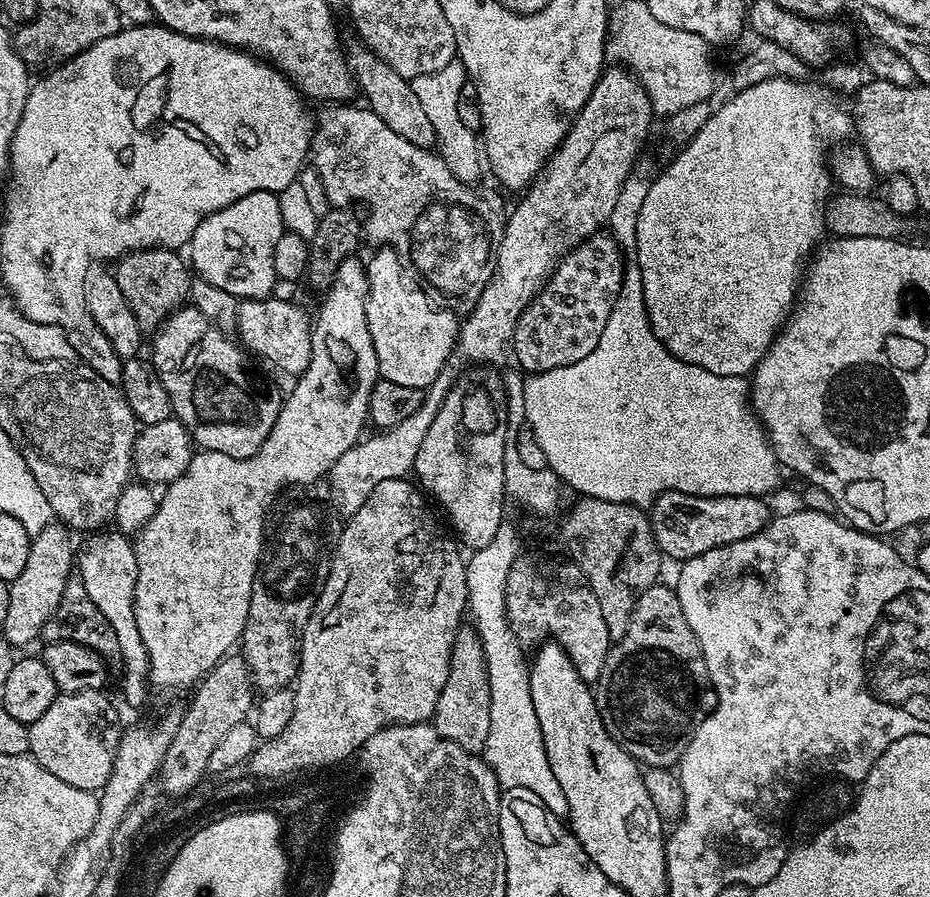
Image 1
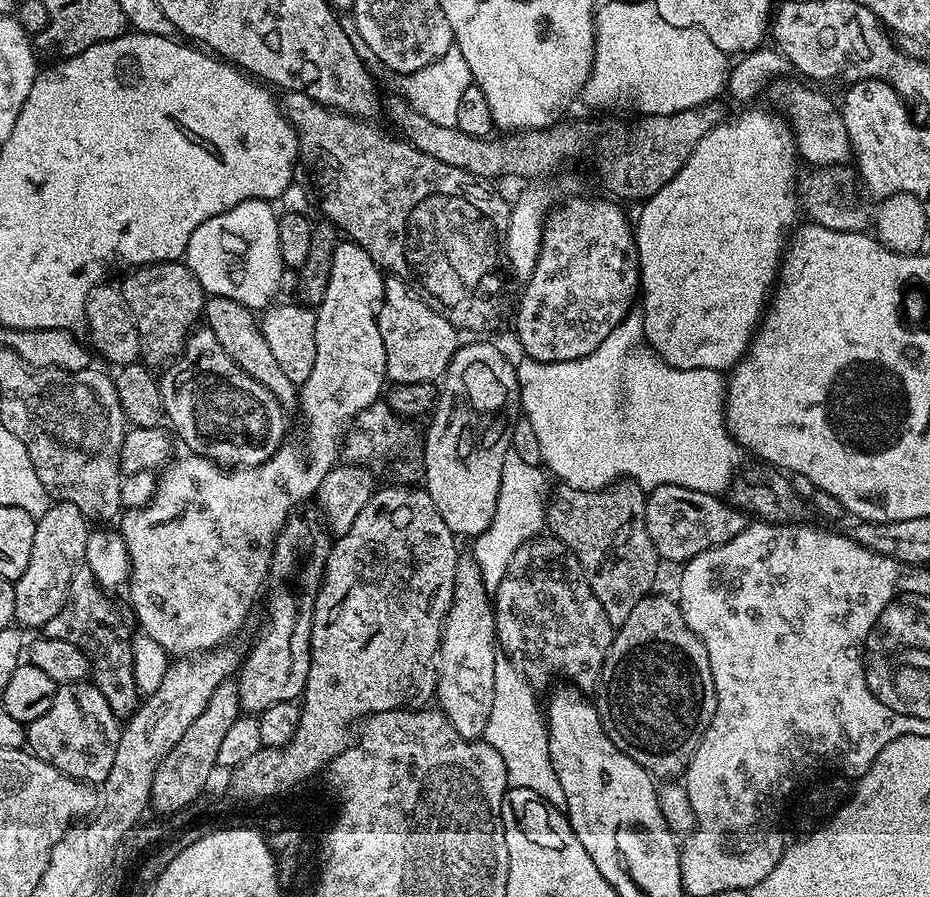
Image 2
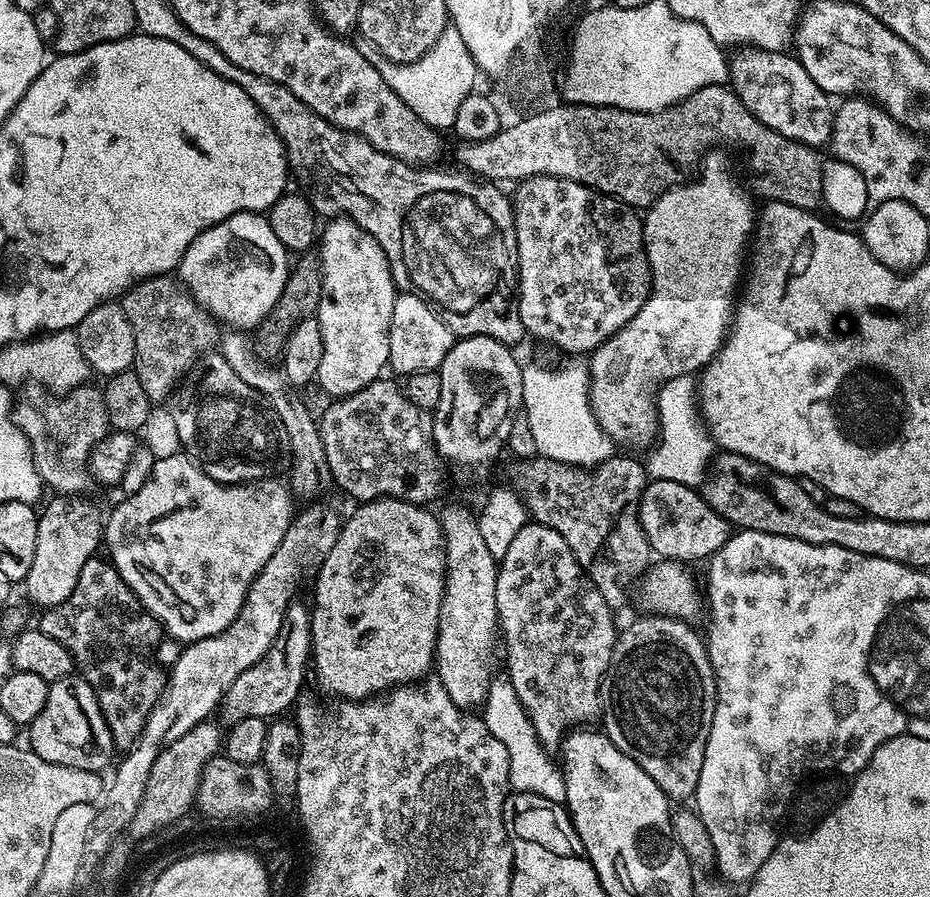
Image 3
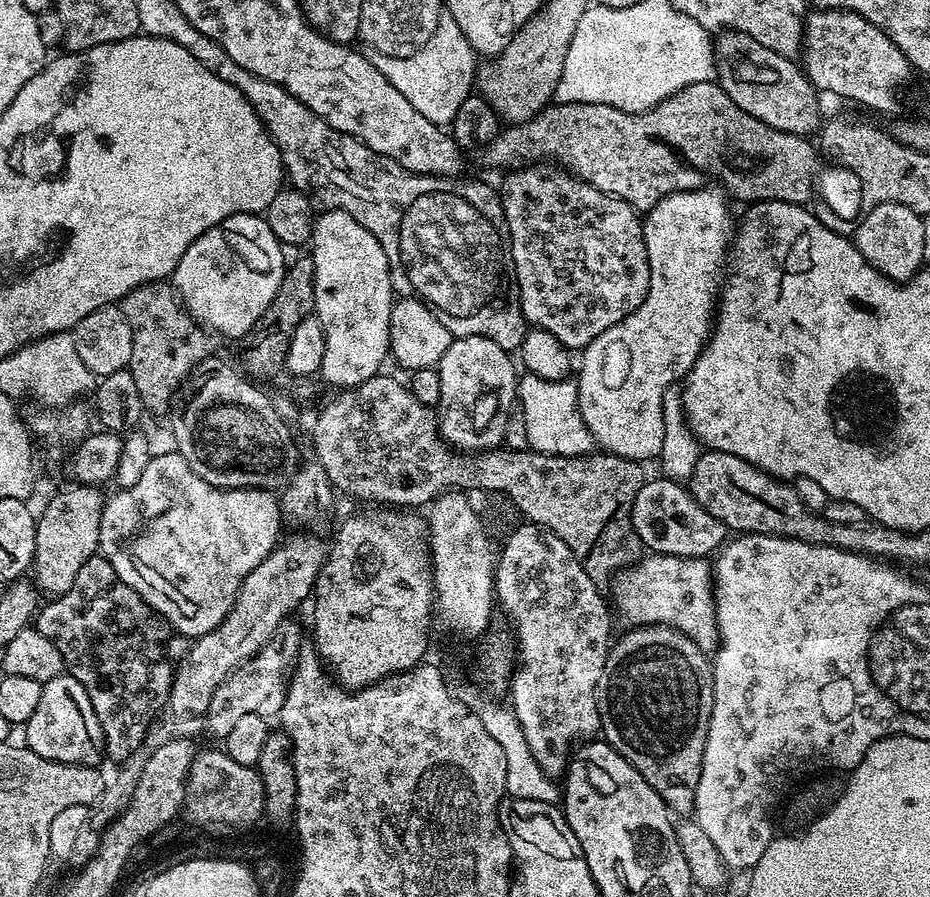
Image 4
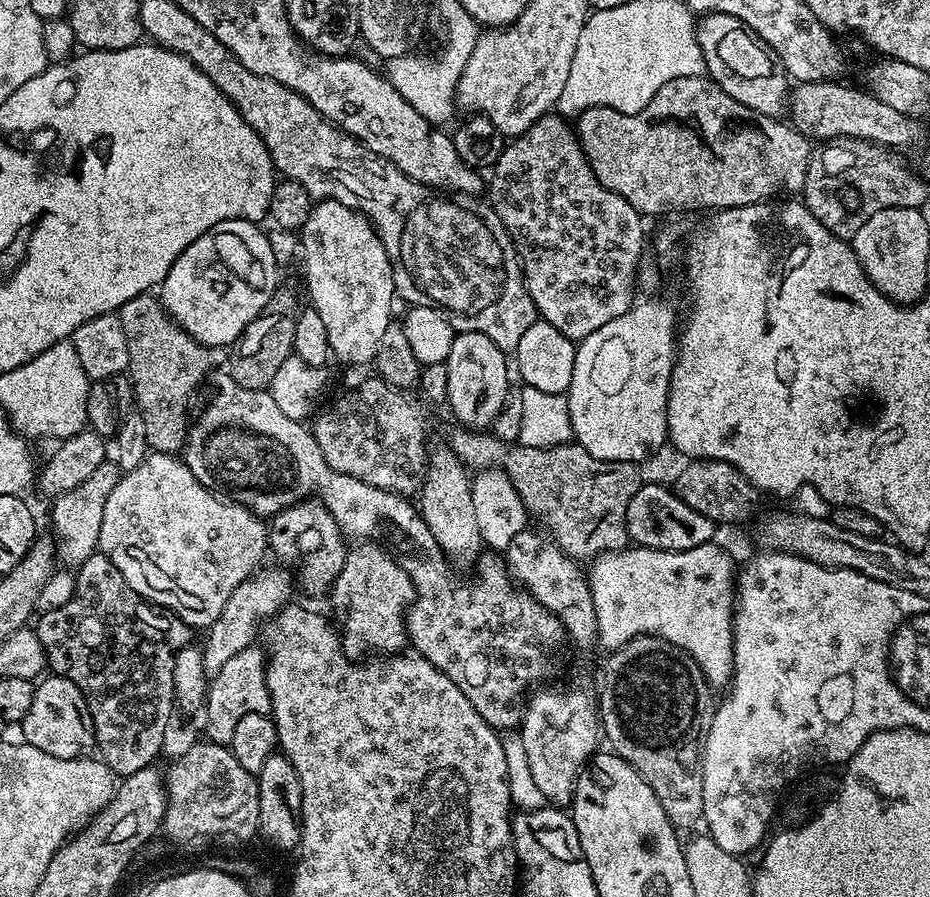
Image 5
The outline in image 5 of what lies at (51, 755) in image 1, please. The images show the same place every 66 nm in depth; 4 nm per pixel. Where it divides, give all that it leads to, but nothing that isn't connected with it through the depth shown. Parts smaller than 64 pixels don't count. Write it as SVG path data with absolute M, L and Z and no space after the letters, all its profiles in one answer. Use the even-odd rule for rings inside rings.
M55 674L45 675L35 685L34 702L30 702L30 710L26 710L26 718L20 721L18 728L24 731L23 743L46 754L54 754L54 758L78 760L87 757L91 753L88 751L96 748L94 722L82 690L78 690L70 678Z

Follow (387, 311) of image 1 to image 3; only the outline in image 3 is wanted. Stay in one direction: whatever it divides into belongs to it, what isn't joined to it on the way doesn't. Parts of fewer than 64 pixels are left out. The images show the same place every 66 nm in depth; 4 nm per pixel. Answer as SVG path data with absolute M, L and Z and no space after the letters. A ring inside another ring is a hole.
M416 294L397 295L394 314L388 327L388 337L390 338L388 368L396 371L395 375L400 378L437 371L454 343L452 331L442 322L436 309Z

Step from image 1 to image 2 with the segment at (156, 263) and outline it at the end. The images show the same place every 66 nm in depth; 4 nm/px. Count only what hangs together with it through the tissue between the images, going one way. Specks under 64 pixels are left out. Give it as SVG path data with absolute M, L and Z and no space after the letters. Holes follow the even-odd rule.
M180 260L142 264L133 268L122 283L126 306L132 312L140 339L140 360L149 366L180 356L188 335L201 323L206 293L198 278Z

